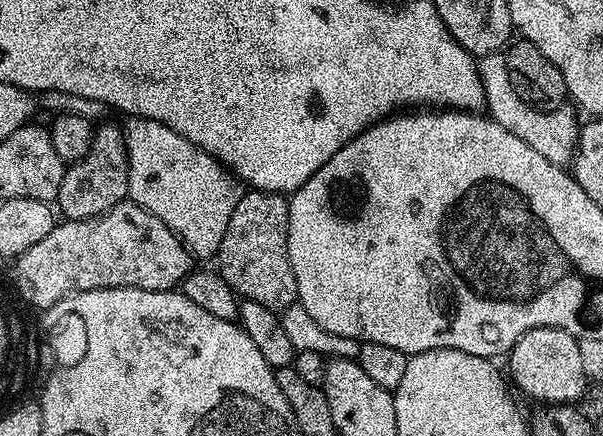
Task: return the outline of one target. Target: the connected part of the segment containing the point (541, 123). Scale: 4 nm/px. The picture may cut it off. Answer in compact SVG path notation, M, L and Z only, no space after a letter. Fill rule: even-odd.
M493 52L481 57L478 60L478 73L480 82L484 82L485 111L490 119L496 121L500 126L504 126L504 130L516 134L516 138L528 142L528 146L532 146L532 150L537 150L543 158L548 158L548 162L566 166L573 161L580 131L579 113L573 107L563 106L553 108L550 112L544 112L542 109L534 108L528 102L524 102L520 98L520 94L516 94L516 90L508 78L508 66L502 52Z

